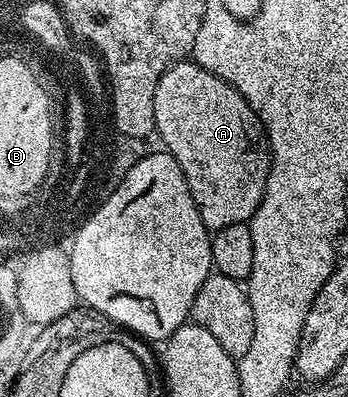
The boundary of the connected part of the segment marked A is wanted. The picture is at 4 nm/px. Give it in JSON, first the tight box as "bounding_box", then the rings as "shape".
{"bounding_box":[153,60,269,232],"shape":[[[178,60],[163,71],[166,78],[154,101],[153,116],[158,125],[159,142],[168,145],[168,152],[181,164],[181,172],[189,184],[189,193],[201,212],[208,231],[214,232],[229,224],[250,223],[263,198],[269,169],[269,147],[263,125],[253,108],[225,80],[201,68],[193,60]]]}

